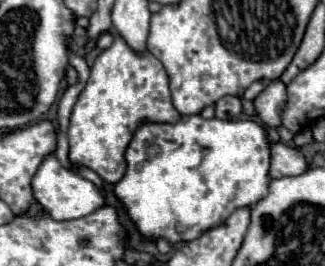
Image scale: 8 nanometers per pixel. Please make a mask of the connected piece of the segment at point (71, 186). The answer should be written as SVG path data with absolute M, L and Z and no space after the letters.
M50 154L38 168L38 172L34 174L32 180L32 188L34 188L34 198L50 212L50 216L54 220L74 220L74 218L82 218L92 214L94 210L98 210L100 206L104 206L104 196L102 192L86 178L66 170L58 158L54 154Z

